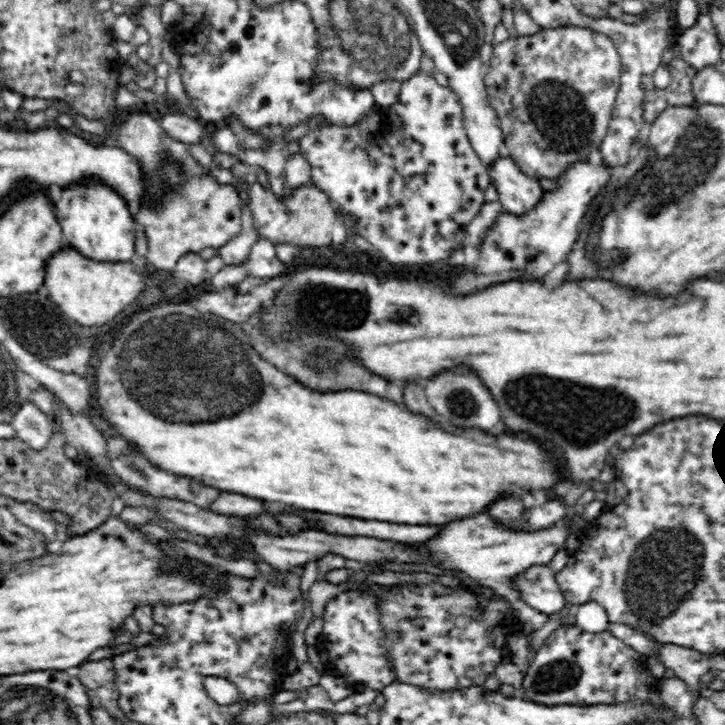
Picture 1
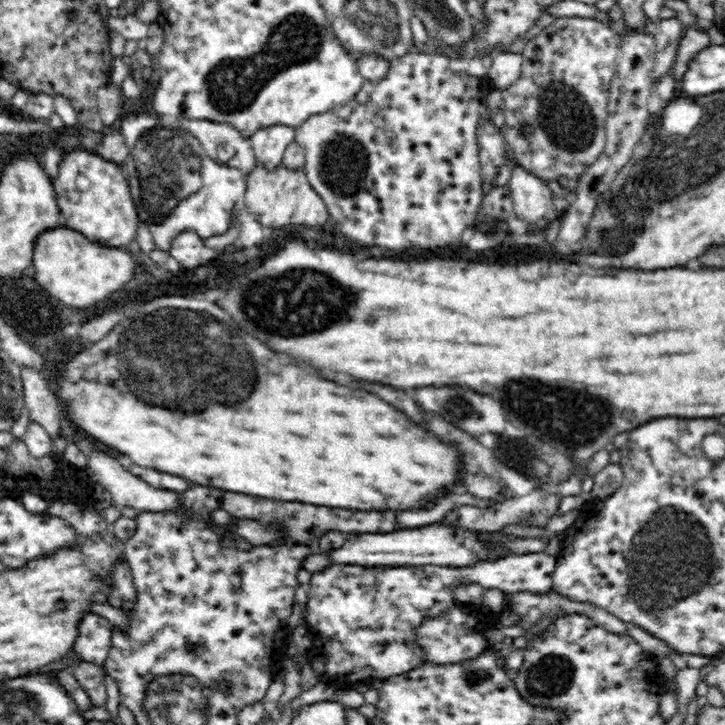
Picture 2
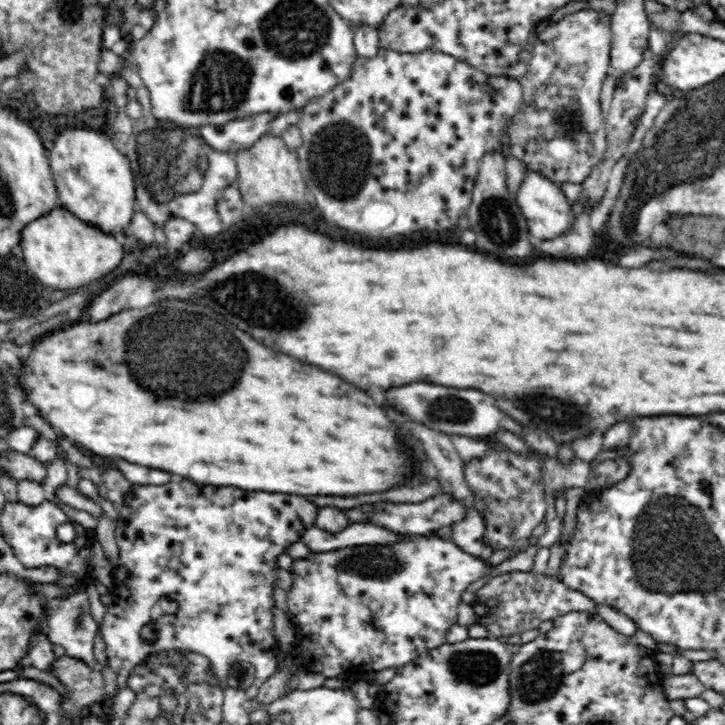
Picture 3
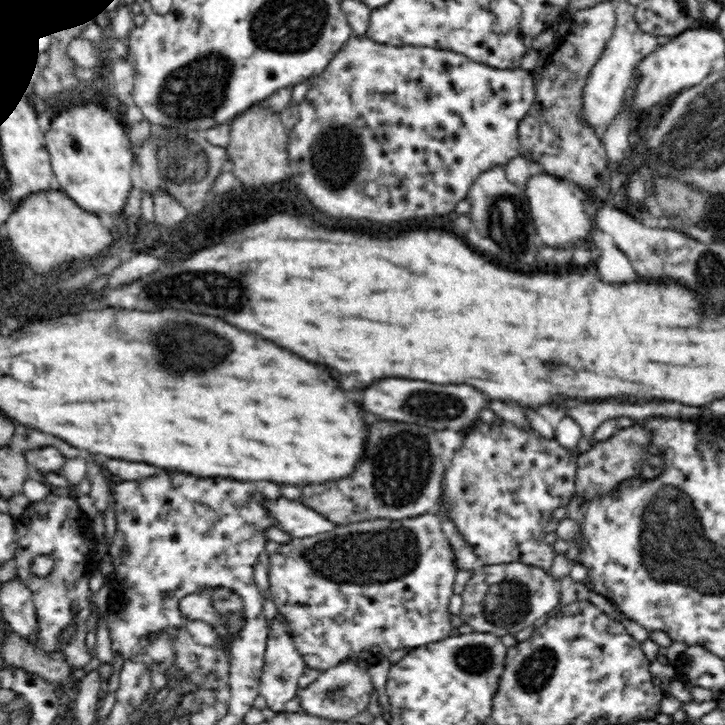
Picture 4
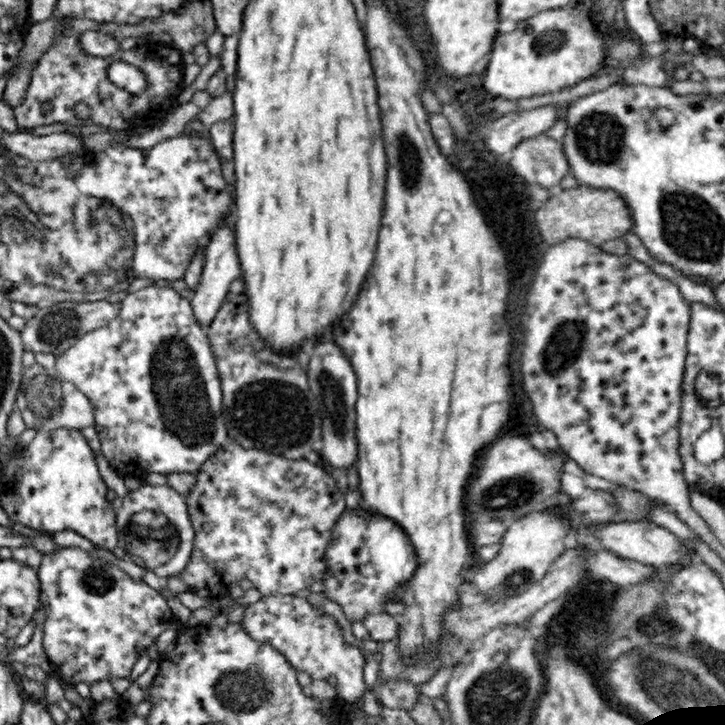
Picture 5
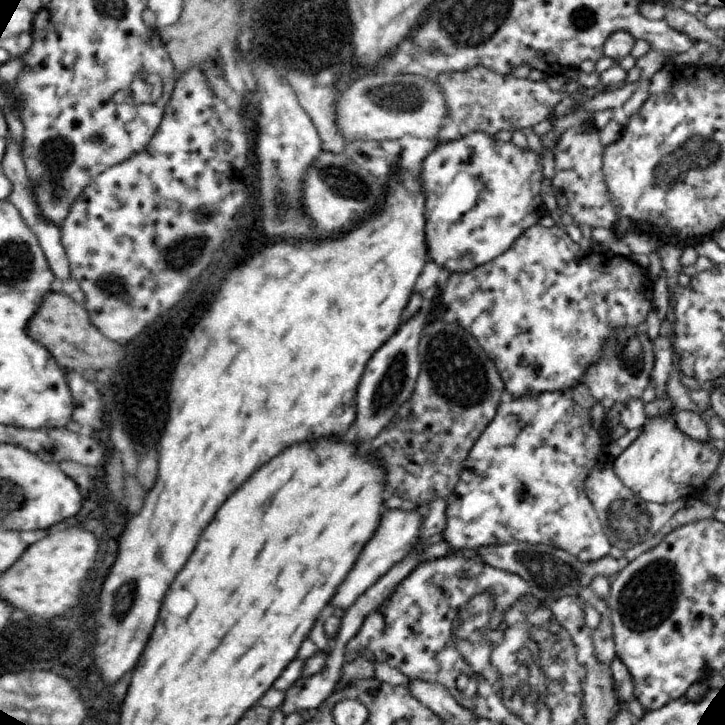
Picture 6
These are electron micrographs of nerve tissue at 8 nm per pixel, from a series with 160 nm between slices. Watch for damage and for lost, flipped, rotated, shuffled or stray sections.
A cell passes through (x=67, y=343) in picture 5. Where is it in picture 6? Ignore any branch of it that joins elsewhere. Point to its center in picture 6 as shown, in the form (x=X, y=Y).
(x=558, y=570)

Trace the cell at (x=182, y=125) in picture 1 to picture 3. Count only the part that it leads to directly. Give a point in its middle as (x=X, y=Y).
(x=241, y=134)

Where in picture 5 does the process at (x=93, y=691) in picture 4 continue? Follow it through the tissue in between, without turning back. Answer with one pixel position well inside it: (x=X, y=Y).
(x=47, y=148)

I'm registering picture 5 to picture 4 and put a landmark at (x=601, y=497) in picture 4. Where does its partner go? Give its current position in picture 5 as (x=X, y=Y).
(x=267, y=619)

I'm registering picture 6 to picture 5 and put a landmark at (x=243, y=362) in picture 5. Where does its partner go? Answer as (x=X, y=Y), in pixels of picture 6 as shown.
(x=456, y=436)

